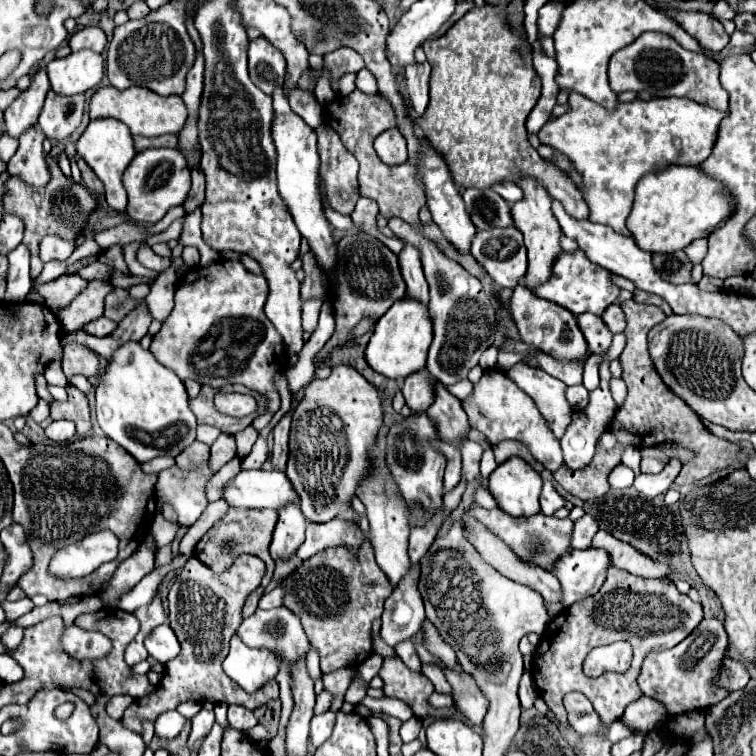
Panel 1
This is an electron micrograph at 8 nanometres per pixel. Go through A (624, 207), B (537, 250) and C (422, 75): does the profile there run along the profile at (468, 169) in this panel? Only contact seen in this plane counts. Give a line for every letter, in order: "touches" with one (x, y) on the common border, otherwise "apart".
A: touches (584, 201)
B: touches (538, 181)
C: touches (429, 88)

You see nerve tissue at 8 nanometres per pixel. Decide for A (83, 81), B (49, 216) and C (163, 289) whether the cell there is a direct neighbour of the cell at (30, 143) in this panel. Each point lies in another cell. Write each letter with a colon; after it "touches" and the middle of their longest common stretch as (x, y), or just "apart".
A: apart
B: touches (31, 183)
C: apart

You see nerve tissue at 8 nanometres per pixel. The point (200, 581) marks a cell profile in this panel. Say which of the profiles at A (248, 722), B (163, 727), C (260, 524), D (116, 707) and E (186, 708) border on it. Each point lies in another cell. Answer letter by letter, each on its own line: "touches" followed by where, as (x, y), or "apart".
A: touches (242, 705)
B: touches (163, 713)
C: touches (230, 566)
D: touches (125, 709)
E: touches (187, 700)

